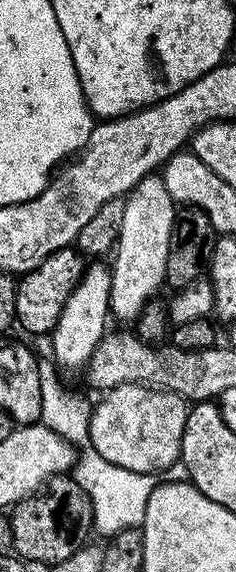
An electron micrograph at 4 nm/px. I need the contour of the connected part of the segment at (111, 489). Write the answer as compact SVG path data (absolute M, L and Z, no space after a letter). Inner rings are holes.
M45 357L38 360L42 409L40 422L80 450L71 476L89 495L92 530L97 535L99 533L104 536L103 538L110 539L121 530L140 528L144 521L145 511L148 509L149 496L156 487L169 482L188 482L188 468L180 459L161 472L135 472L125 467L117 467L116 464L109 463L107 459L102 459L96 449L91 446L89 435L88 425L91 422L92 402L89 403L87 398L67 391L61 385L59 376L61 376L59 368L52 358Z

